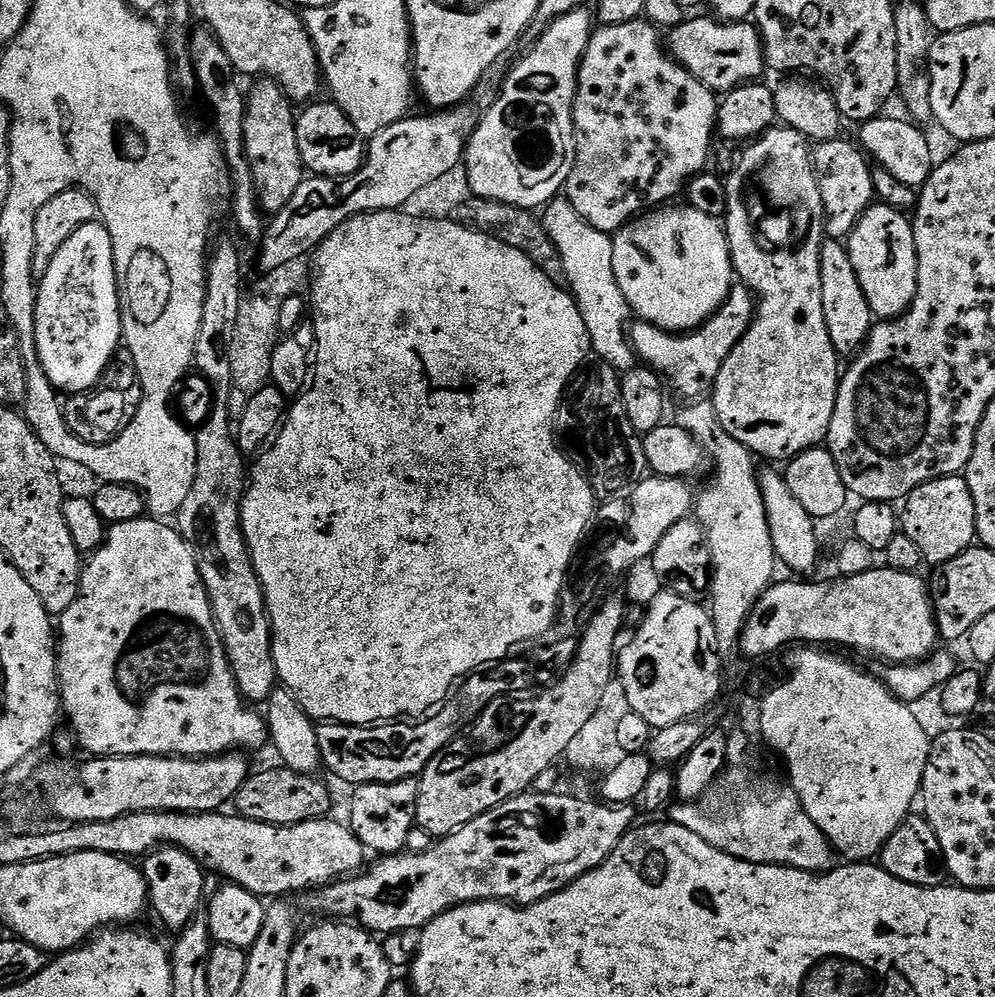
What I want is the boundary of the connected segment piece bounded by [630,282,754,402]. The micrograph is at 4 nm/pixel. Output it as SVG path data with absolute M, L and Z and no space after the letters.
M736 282L720 309L699 328L677 334L666 332L653 324L636 322L630 328L630 343L637 357L653 372L663 377L671 391L673 388L678 395L685 396L685 401L692 402L703 397L700 396L703 392L704 395L711 393L716 387L716 375L722 362L726 362L730 350L734 350L734 346L738 346L738 342L747 334L753 319L753 293Z

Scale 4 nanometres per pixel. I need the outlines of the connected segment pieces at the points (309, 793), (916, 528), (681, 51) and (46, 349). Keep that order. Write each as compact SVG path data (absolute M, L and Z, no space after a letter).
M275 766L272 770L264 770L249 775L239 790L234 801L235 811L248 820L268 825L302 824L304 821L327 817L332 806L332 796L327 786L319 777L303 776L283 766Z
M963 475L943 476L918 486L903 501L902 532L918 546L921 557L932 566L945 564L950 558L958 558L977 539L976 511L970 486Z
M704 16L698 17L697 20L688 18L671 29L669 36L672 37L669 40L667 37L666 44L676 63L682 65L690 74L694 74L694 78L701 80L717 94L727 94L742 84L759 81L763 77L760 75L766 72L764 41L760 38L759 28L752 22L727 23L716 18L711 19L707 20Z
M95 220L78 228L41 273L38 294L35 293L33 301L35 334L32 344L45 379L59 393L68 392L70 396L89 393L98 384L96 382L103 379L120 348L124 316L116 260L107 225Z

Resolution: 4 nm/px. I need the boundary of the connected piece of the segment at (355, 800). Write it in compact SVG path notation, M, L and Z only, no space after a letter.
M415 779L395 781L393 784L362 784L352 796L350 827L364 843L369 853L400 854L405 851L407 835L416 824L416 803L420 786Z

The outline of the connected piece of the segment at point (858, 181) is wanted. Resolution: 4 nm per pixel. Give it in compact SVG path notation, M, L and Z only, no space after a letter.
M842 139L821 140L812 152L816 175L820 178L826 232L831 239L838 241L843 241L851 234L854 225L860 221L861 214L874 203L873 169L868 168L869 161L865 153L853 141L852 145L850 141Z

